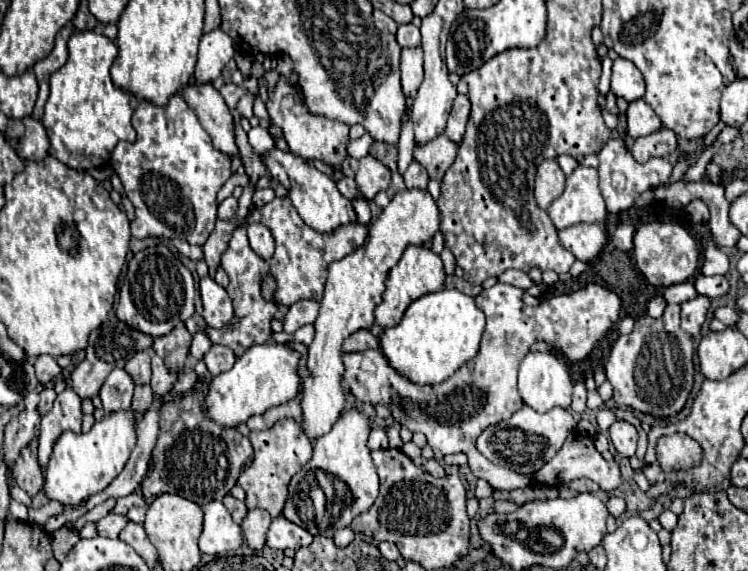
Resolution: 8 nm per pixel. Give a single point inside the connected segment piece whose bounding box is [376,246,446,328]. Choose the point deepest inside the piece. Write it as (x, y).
(420, 271)

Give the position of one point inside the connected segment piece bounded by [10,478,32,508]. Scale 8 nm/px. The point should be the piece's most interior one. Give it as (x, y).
(15, 492)

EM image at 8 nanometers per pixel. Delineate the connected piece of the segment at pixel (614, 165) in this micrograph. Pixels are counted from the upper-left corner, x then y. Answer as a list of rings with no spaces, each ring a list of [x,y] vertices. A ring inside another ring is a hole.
[[[610,140],[598,154],[600,166],[598,166],[598,174],[600,174],[600,192],[606,200],[606,208],[608,212],[622,212],[628,210],[634,200],[648,188],[656,188],[660,184],[664,184],[670,174],[672,174],[672,164],[666,158],[652,158],[646,164],[638,164],[634,162],[630,150],[626,148],[624,140]]]

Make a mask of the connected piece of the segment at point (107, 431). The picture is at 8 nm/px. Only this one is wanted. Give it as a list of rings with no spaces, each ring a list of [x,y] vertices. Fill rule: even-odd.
[[[132,408],[106,414],[88,434],[62,434],[54,444],[54,452],[44,474],[46,496],[62,504],[78,506],[90,496],[102,492],[124,470],[136,446],[136,438],[136,412]]]

